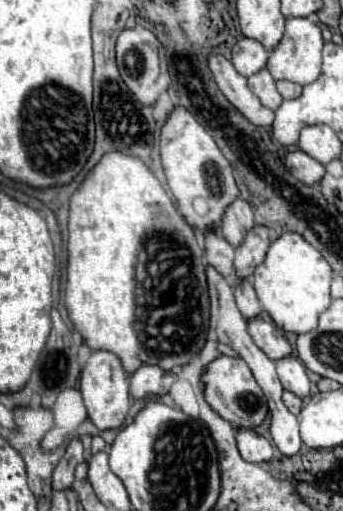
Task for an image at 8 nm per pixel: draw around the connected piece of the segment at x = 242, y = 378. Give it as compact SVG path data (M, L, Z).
M219 356L217 360L213 360L207 366L207 372L203 374L203 382L205 382L205 398L209 402L209 406L223 416L225 420L229 420L233 426L241 428L241 426L259 426L269 408L267 408L267 398L261 390L261 386L257 384L257 380L253 378L253 372L249 370L249 366L243 362L243 358L229 358L229 356Z

